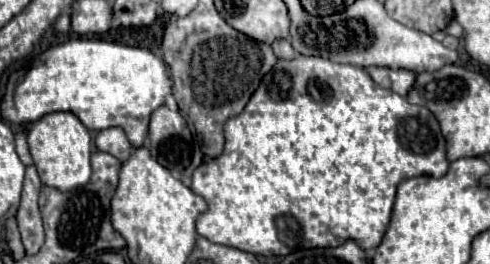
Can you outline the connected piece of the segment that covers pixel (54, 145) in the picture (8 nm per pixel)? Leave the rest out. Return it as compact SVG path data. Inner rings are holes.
M58 111L40 117L28 131L28 145L44 185L70 191L86 185L86 181L90 179L90 133L74 113Z

